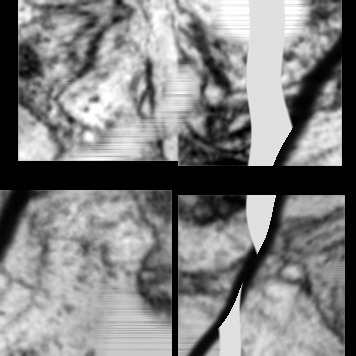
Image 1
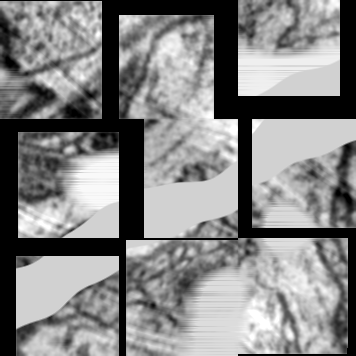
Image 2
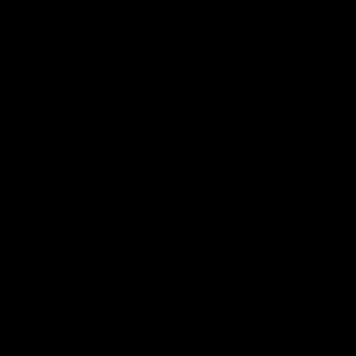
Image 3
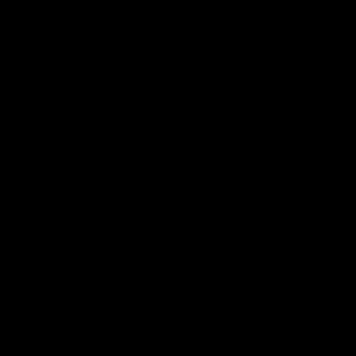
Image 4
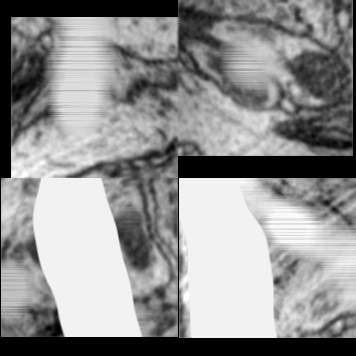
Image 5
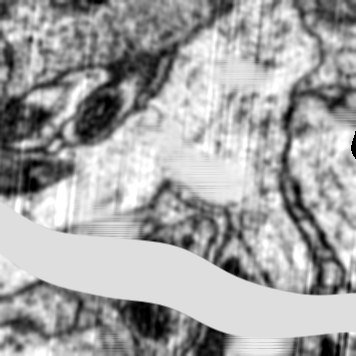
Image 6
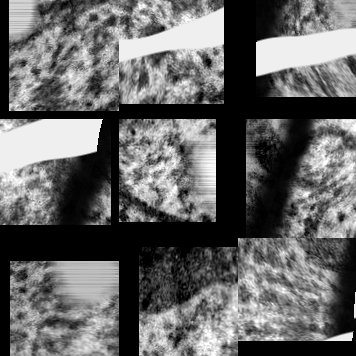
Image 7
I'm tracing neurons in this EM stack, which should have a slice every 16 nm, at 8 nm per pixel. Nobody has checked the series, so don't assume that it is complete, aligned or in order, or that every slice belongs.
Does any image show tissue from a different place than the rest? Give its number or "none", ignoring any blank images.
7

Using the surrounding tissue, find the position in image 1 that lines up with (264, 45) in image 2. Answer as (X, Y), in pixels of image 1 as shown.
(125, 263)

